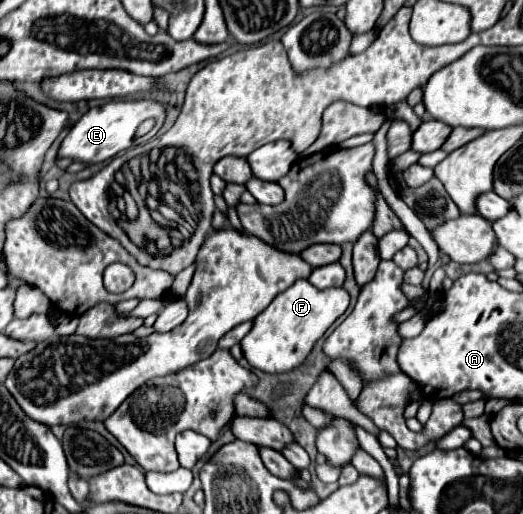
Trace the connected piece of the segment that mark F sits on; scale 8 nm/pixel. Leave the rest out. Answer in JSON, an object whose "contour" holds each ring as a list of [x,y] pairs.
{"contour":[[[299,279],[287,291],[271,301],[271,305],[253,319],[253,329],[241,341],[247,363],[263,373],[287,373],[299,367],[315,341],[323,337],[329,325],[349,307],[349,293],[341,287],[317,289],[309,281]]]}

